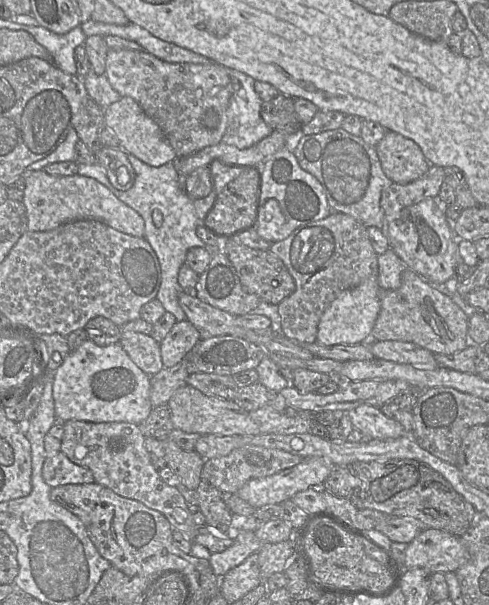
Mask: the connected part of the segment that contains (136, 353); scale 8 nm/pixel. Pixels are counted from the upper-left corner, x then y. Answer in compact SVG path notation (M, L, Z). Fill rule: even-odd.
M131 331L121 332L119 342L133 363L148 376L162 370L160 343L150 335Z

